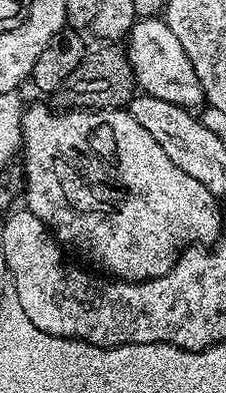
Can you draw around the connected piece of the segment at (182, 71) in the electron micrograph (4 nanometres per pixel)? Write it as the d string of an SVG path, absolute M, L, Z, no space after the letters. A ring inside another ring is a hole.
M138 19L133 29L129 31L128 44L129 65L133 68L138 89L144 95L163 98L163 102L171 102L175 106L190 110L196 109L196 104L206 103L205 91L195 74L195 66L191 66L191 58L187 58L187 50L183 50L179 38L171 34L171 26L167 26L164 19Z

